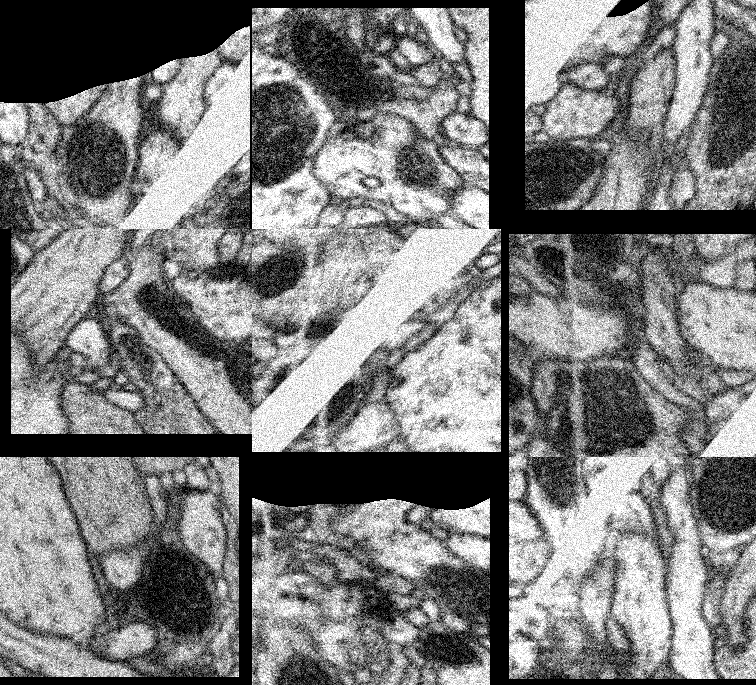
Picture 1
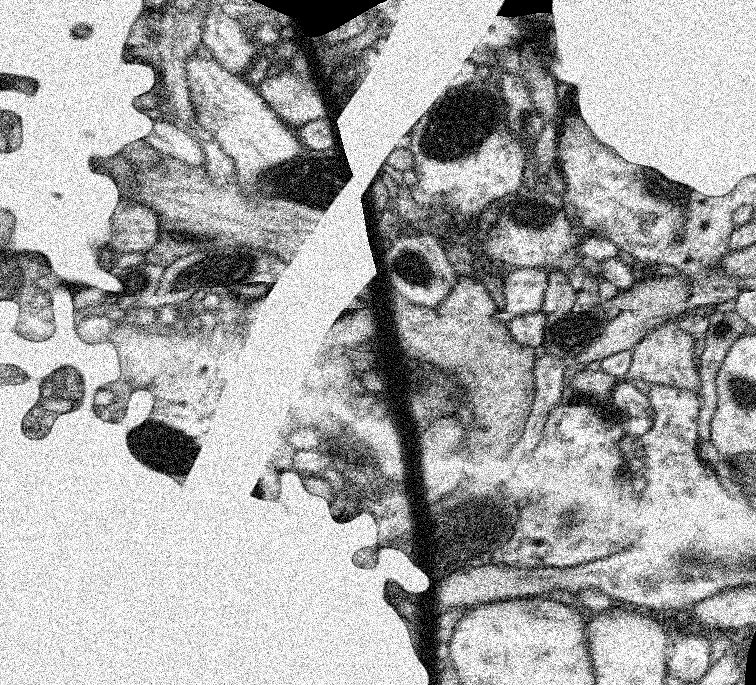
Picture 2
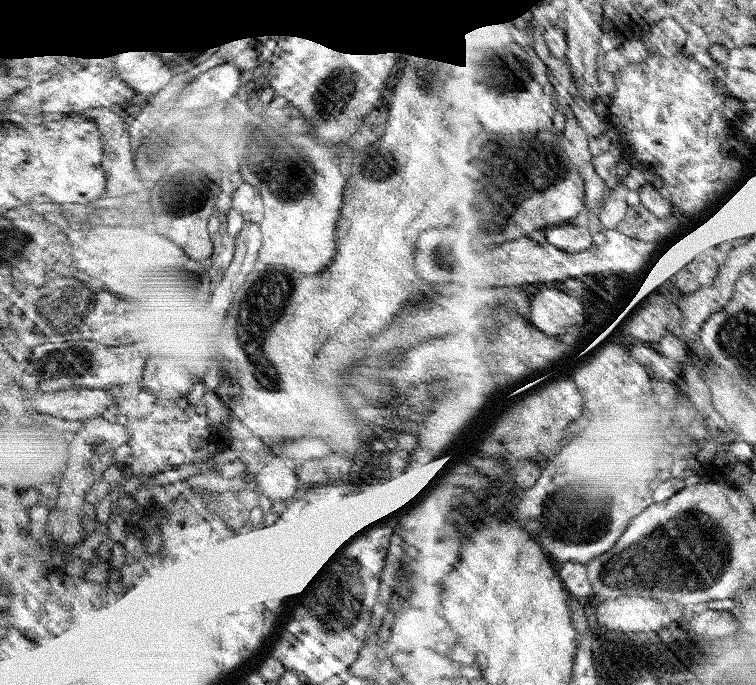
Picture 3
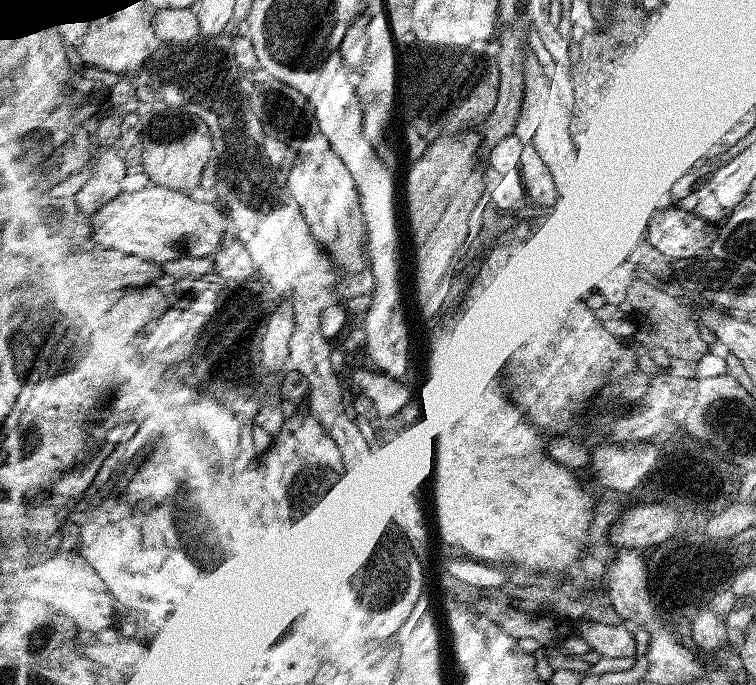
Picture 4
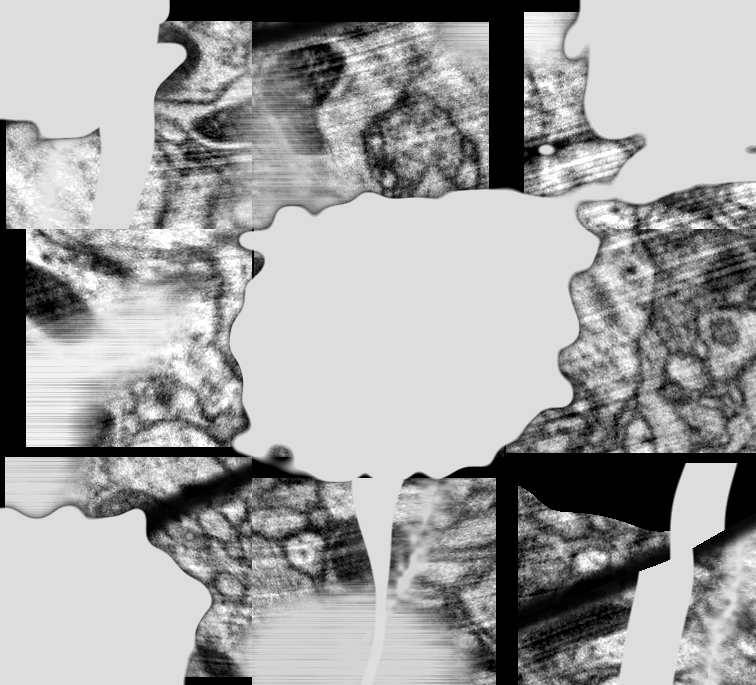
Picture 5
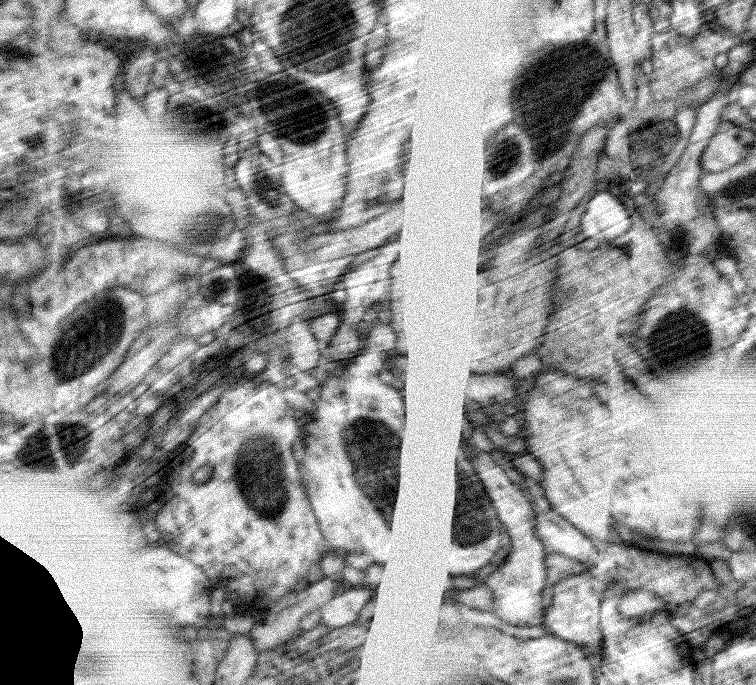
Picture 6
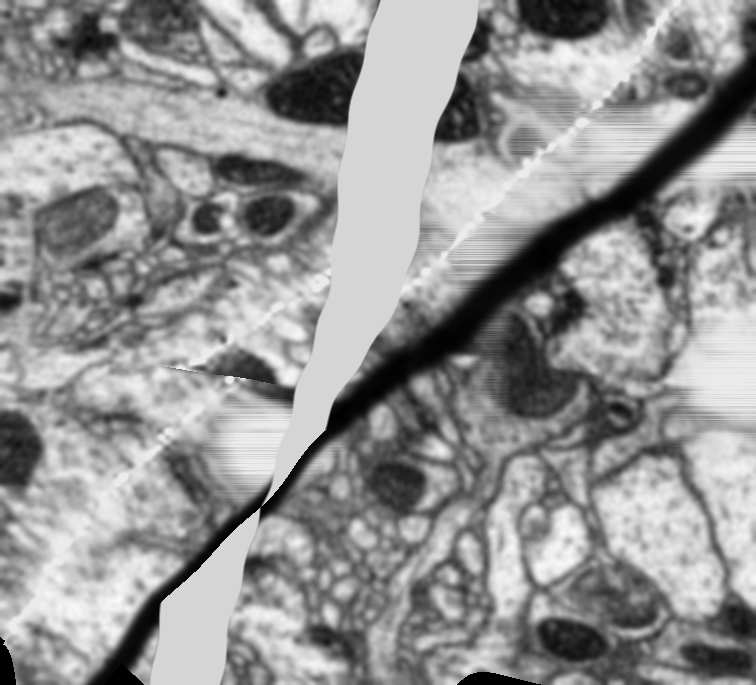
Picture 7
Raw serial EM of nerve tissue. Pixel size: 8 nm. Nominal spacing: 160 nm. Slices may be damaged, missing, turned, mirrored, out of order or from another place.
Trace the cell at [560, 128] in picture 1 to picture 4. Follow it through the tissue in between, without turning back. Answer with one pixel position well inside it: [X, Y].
[460, 14]

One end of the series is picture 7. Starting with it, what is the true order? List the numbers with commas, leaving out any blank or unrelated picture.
7, 2, 5, 3, 6, 4, 1

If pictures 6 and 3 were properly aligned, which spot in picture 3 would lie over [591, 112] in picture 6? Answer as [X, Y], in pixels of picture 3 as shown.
[534, 202]

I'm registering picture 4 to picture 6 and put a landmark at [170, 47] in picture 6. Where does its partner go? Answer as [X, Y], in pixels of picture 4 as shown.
[159, 69]

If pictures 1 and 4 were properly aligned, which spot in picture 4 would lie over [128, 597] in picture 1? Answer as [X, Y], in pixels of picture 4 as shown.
[621, 488]

